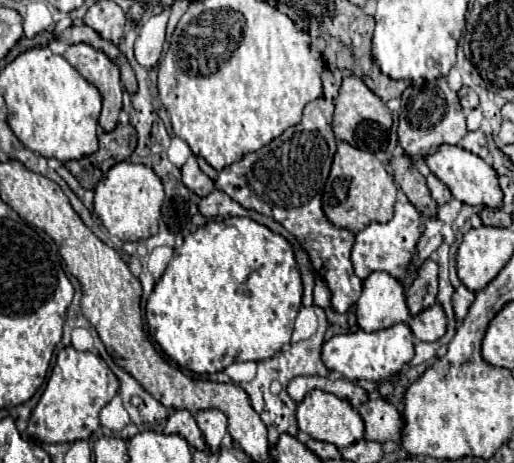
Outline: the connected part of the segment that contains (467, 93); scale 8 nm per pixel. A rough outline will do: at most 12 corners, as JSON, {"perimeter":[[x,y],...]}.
{"perimeter":[[470,87],[458,91],[464,109],[478,107],[478,95]]}

